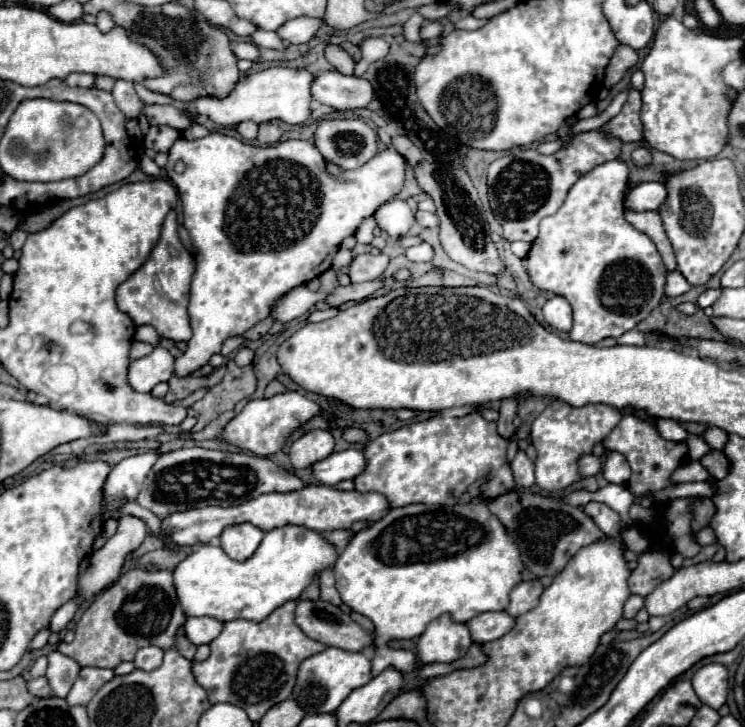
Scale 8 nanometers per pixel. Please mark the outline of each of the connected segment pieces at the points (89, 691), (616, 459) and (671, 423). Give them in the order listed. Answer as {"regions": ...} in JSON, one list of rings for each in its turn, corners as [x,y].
{"regions":[[[[83,668],[73,684],[73,688],[67,694],[67,704],[69,706],[87,706],[89,700],[97,694],[97,690],[107,684],[111,678],[115,676],[113,670],[105,670],[105,668]]],[[[609,452],[603,464],[603,476],[609,484],[627,484],[631,476],[629,462],[619,452]]],[[[657,418],[655,420],[655,428],[657,432],[661,432],[661,436],[665,440],[673,440],[673,442],[683,442],[687,432],[679,426],[679,422],[675,420],[667,420],[667,418]]]]}

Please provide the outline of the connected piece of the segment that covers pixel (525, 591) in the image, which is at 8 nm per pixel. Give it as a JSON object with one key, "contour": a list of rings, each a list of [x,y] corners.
{"contour":[[[539,580],[521,582],[521,584],[511,592],[511,604],[509,604],[507,612],[509,612],[511,616],[521,616],[521,614],[529,612],[531,608],[537,606],[541,592],[543,592],[543,584],[541,584]]]}

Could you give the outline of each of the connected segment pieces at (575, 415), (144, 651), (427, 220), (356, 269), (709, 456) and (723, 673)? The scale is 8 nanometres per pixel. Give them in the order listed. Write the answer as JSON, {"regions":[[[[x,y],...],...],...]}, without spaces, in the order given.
{"regions":[[[[551,400],[551,404],[533,420],[533,426],[531,426],[531,442],[537,450],[537,458],[535,458],[537,486],[547,492],[559,492],[571,486],[573,482],[581,480],[581,474],[577,468],[577,462],[581,460],[581,456],[593,452],[593,446],[603,442],[605,436],[609,436],[609,432],[627,414],[633,414],[641,420],[651,418],[645,410],[635,410],[635,408],[617,410],[605,404],[589,404],[589,406],[575,408],[563,400]]],[[[147,646],[147,648],[141,648],[137,650],[135,654],[135,668],[141,668],[141,670],[155,670],[157,666],[161,666],[163,662],[163,648],[157,648],[157,646]]],[[[417,210],[415,218],[417,218],[419,226],[423,226],[423,228],[437,228],[439,226],[439,220],[437,220],[437,216],[433,212],[421,212],[421,210]]],[[[361,254],[351,262],[351,282],[367,282],[367,280],[375,280],[379,276],[383,276],[387,264],[389,264],[389,256],[385,254]]],[[[711,450],[711,452],[707,452],[705,456],[701,456],[699,462],[701,462],[701,464],[707,468],[707,472],[709,472],[713,478],[717,478],[717,480],[721,480],[721,478],[727,474],[729,462],[727,462],[727,458],[723,456],[721,450]]],[[[705,664],[693,676],[693,688],[703,704],[719,710],[727,700],[729,670],[725,664]]]]}

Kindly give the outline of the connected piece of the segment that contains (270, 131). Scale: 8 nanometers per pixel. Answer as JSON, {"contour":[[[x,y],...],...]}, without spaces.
{"contour":[[[263,122],[261,126],[259,126],[259,134],[257,134],[257,140],[259,140],[259,144],[277,144],[279,140],[281,140],[281,128],[277,126],[277,124],[273,124],[273,122]]]}

